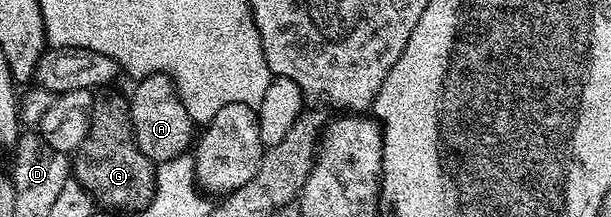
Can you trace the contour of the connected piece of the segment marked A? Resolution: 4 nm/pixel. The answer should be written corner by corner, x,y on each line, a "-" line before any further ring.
156,73
140,78
134,85
137,86
129,97
129,114
139,151
154,163
182,156
194,144
195,122
187,115
187,107
183,107
173,80
166,73

